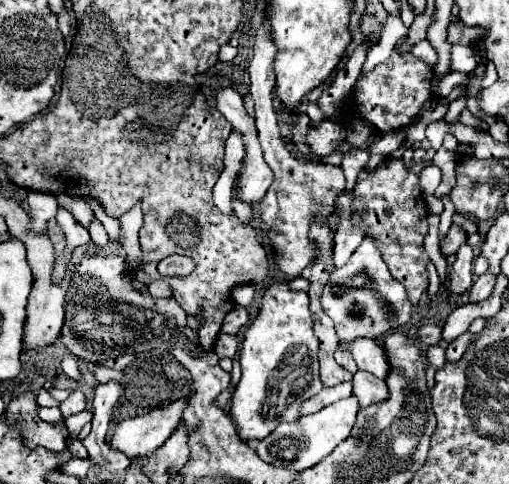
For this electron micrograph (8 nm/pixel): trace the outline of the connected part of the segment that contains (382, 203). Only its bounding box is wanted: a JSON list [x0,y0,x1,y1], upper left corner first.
[352,157,430,305]

